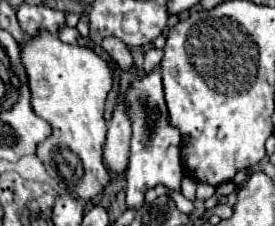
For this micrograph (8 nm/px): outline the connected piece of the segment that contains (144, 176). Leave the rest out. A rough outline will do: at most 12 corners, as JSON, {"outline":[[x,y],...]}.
{"outline":[[160,70],[126,92],[132,156],[126,206],[180,192],[180,132],[168,126]]}

